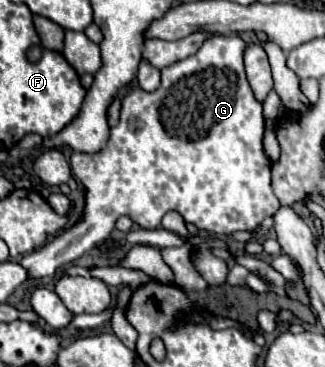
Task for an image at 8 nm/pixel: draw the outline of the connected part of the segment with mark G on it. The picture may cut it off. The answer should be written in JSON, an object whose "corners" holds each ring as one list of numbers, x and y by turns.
{"corners":[[210,36,196,54,162,68,162,84,158,90,146,92,140,86,128,90,128,94,122,98,120,122,110,130,106,146,94,154,72,154,72,174,86,188,84,212,72,228,64,230,40,250,34,250,18,260,32,270,32,278,54,276,58,268,72,264,84,252,104,242,120,216,128,216,134,224,154,230,160,226,162,216,168,210,176,210,198,230,214,232,218,236,232,236,238,230,258,228,264,218,272,216,280,208,280,202,270,186,272,162,262,144,262,104,256,100,244,74,244,46,246,44,240,36]]}

